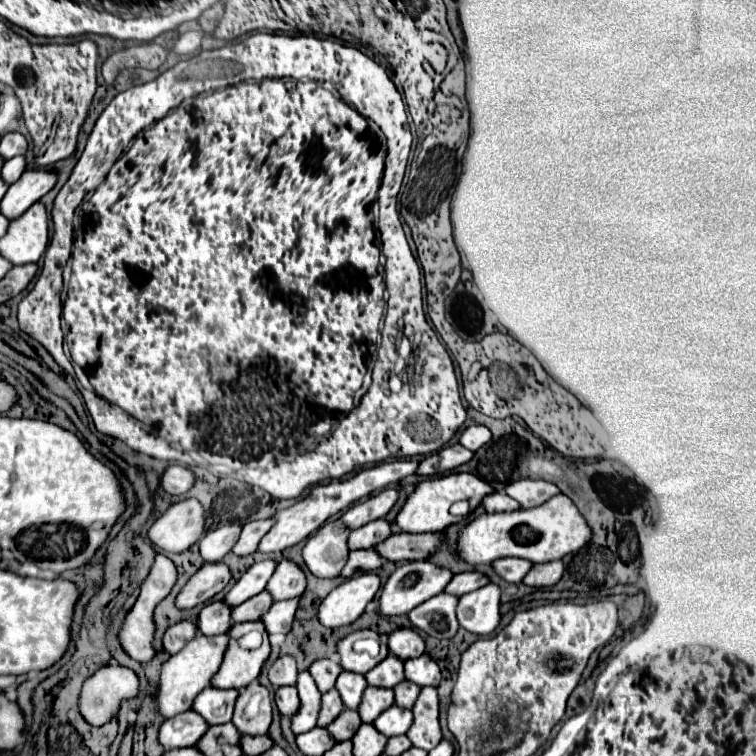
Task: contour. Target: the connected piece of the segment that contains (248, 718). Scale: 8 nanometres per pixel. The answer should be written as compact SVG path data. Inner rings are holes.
M242 689L236 699L232 725L242 735L264 735L272 721L272 697L264 695L260 703L254 701L254 691Z

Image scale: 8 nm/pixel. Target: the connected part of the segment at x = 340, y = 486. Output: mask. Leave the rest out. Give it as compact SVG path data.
M394 459L394 461L386 461L386 463L380 463L372 469L364 469L360 471L358 475L354 475L352 479L344 479L344 481L330 481L328 485L316 485L312 487L312 491L308 495L304 495L304 499L296 501L294 505L286 507L286 509L280 509L272 519L274 519L274 525L270 527L270 531L260 539L258 543L258 551L260 553L278 553L278 551L284 551L296 543L300 543L302 539L306 539L310 533L314 533L316 527L320 527L328 517L336 515L338 511L346 509L350 503L362 499L362 497L368 497L370 493L374 491L380 491L380 489L386 489L394 483L398 483L400 479L404 479L406 475L412 475L416 471L416 465L418 461L416 459Z

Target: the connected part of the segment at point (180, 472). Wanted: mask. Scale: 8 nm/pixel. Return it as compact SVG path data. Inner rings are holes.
M170 465L160 475L160 487L168 495L184 497L192 485L194 485L194 473L182 465Z

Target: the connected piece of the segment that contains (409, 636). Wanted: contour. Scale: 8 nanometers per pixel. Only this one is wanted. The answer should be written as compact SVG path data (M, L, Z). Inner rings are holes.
M396 629L388 635L388 651L398 659L412 659L424 653L424 641L414 629Z

